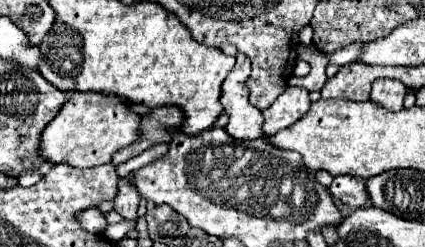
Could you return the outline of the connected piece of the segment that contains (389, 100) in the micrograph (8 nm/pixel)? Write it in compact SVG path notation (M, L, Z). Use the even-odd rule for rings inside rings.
M377 79L373 81L371 101L383 105L389 111L399 111L403 107L403 99L407 91L409 89L397 79Z

